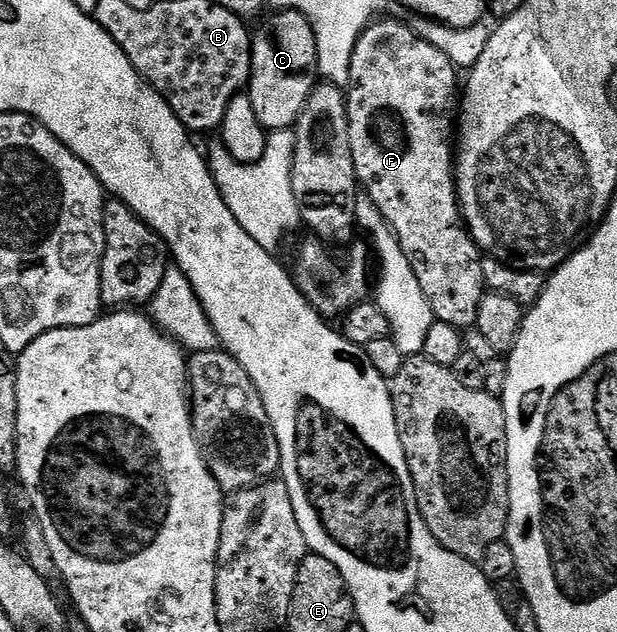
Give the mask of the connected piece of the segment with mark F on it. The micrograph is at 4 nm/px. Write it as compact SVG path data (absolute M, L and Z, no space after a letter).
M380 20L365 29L351 58L347 103L357 183L397 235L411 270L415 270L415 278L419 278L419 286L423 286L434 321L462 330L472 329L487 289L481 265L483 253L465 227L457 201L455 117L459 112L459 69L443 50L431 46L410 25L408 28L395 20Z

